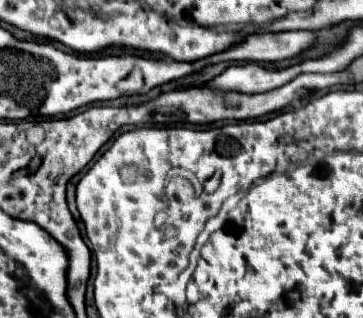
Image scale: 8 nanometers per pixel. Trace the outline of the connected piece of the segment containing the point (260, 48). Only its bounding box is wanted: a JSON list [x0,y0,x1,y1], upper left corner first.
[222,32,316,62]

